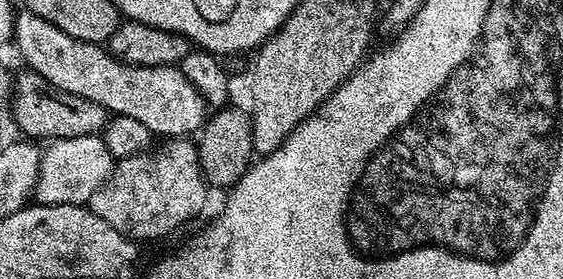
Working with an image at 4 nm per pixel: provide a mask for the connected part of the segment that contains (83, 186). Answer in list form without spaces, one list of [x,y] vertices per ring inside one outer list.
[[[103,135],[53,140],[47,147],[43,149],[40,157],[35,199],[42,204],[87,205],[94,193],[106,183],[114,167]]]

